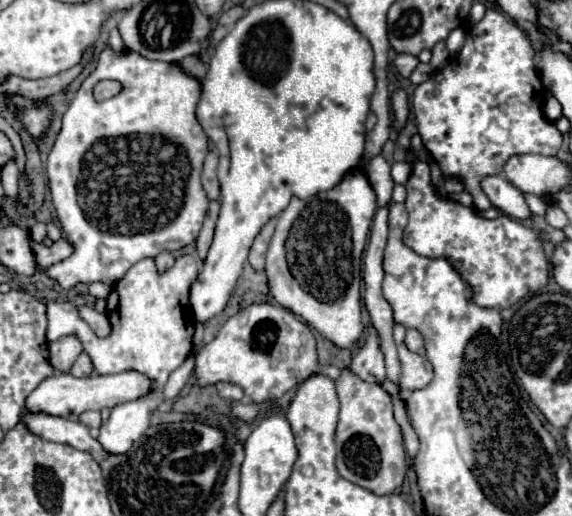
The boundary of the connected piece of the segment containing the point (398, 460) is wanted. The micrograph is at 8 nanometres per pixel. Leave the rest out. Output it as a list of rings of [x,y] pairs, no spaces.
[[[342,369],[336,379],[336,391],[340,397],[340,421],[336,431],[338,473],[376,495],[392,493],[404,483],[408,463],[402,433],[392,415],[390,395],[382,389],[382,385],[366,383],[350,369]]]

